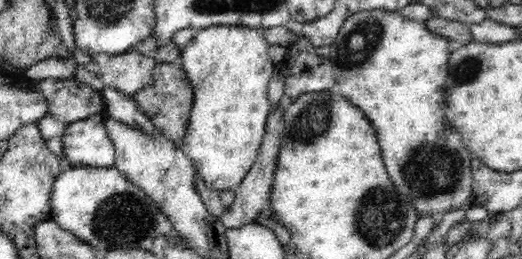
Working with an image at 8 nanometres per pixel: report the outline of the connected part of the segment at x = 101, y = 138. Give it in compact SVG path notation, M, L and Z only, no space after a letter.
M106 111L90 115L86 119L67 124L62 135L62 152L71 167L114 167L113 140L105 126Z

